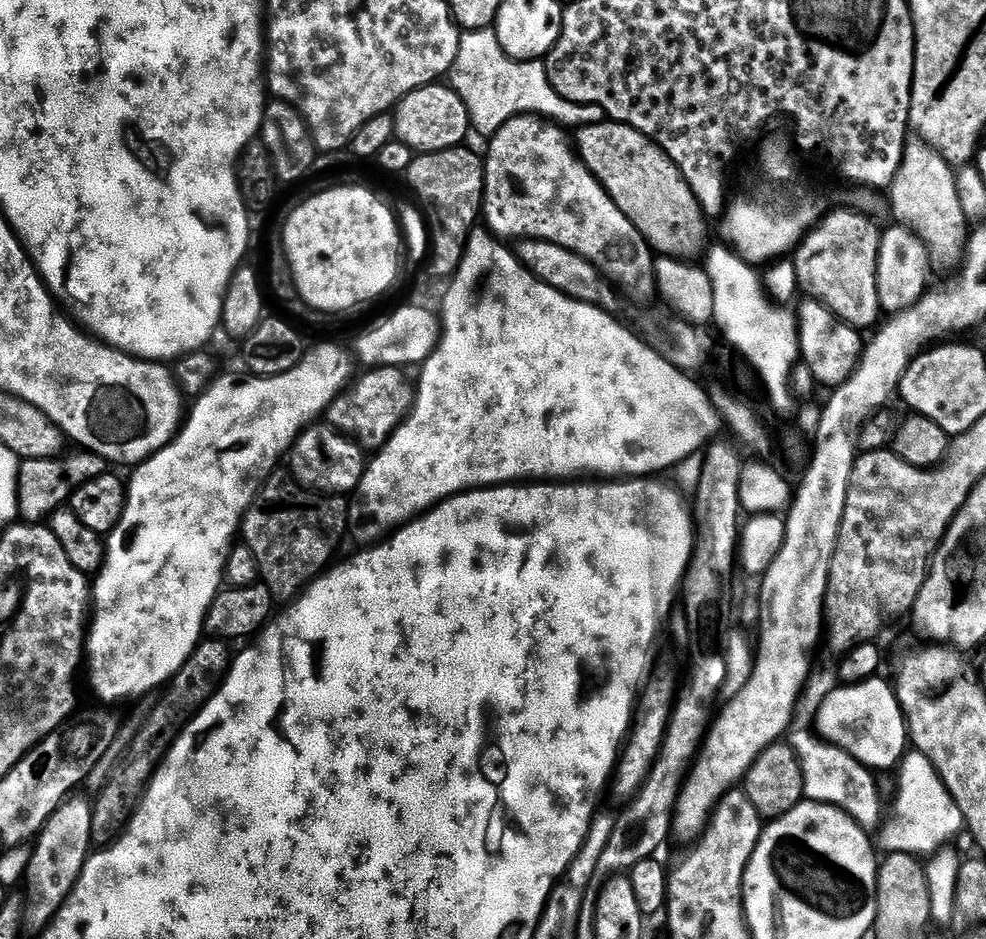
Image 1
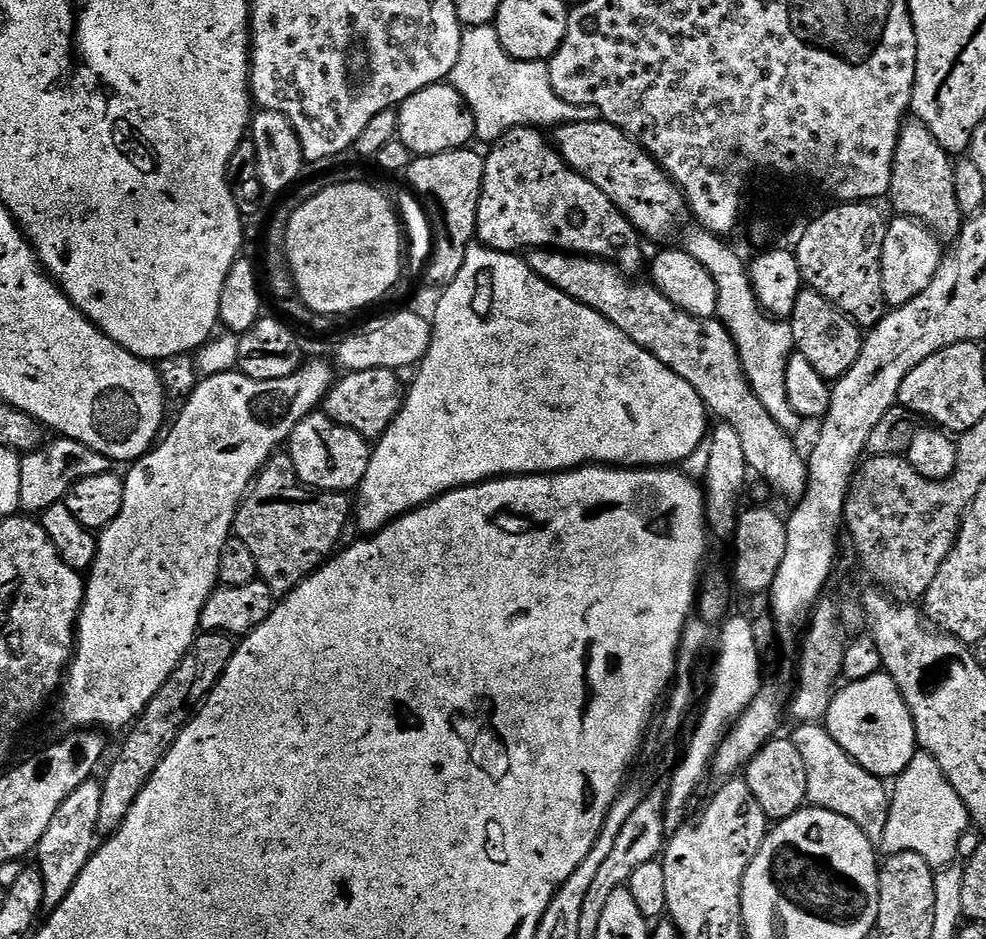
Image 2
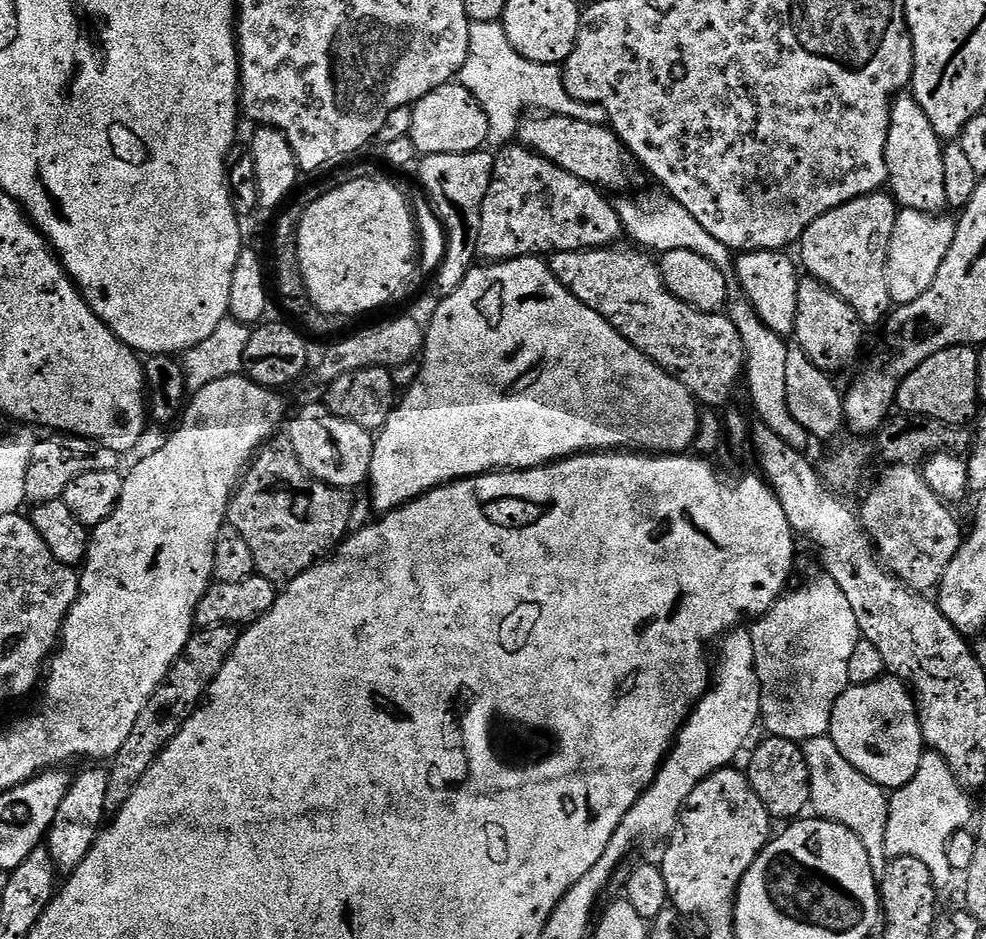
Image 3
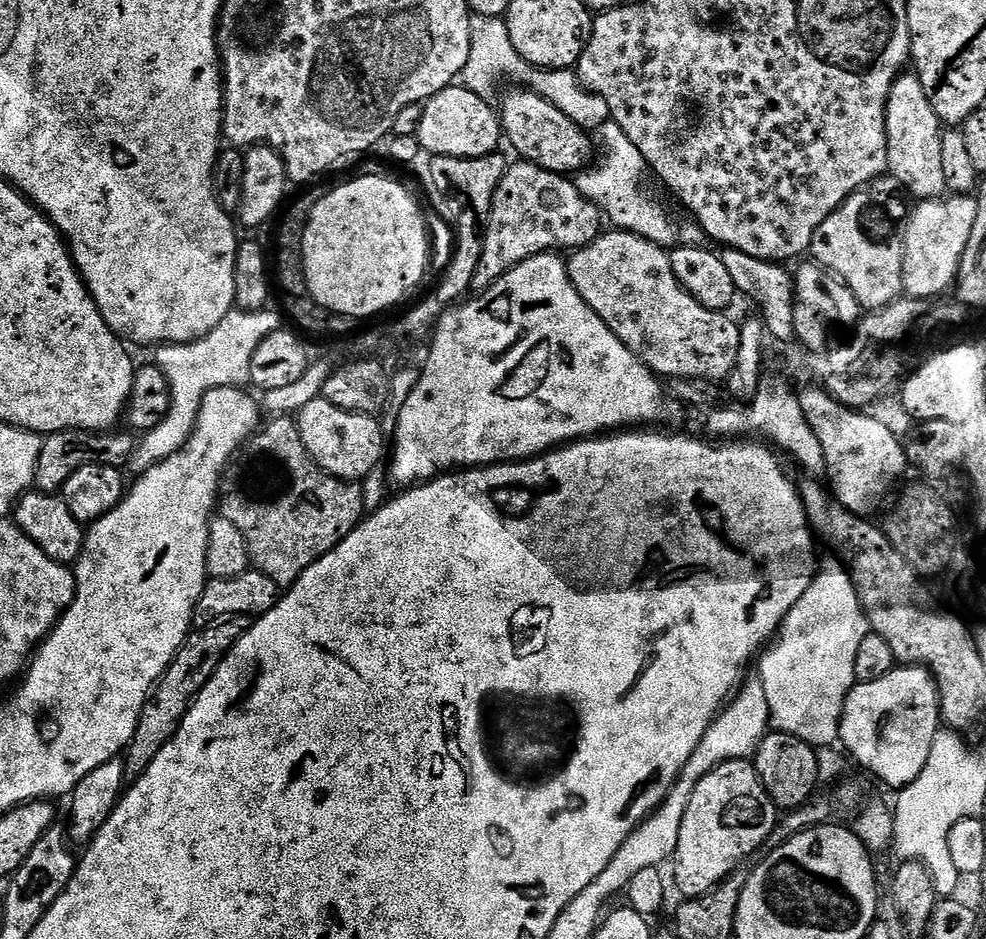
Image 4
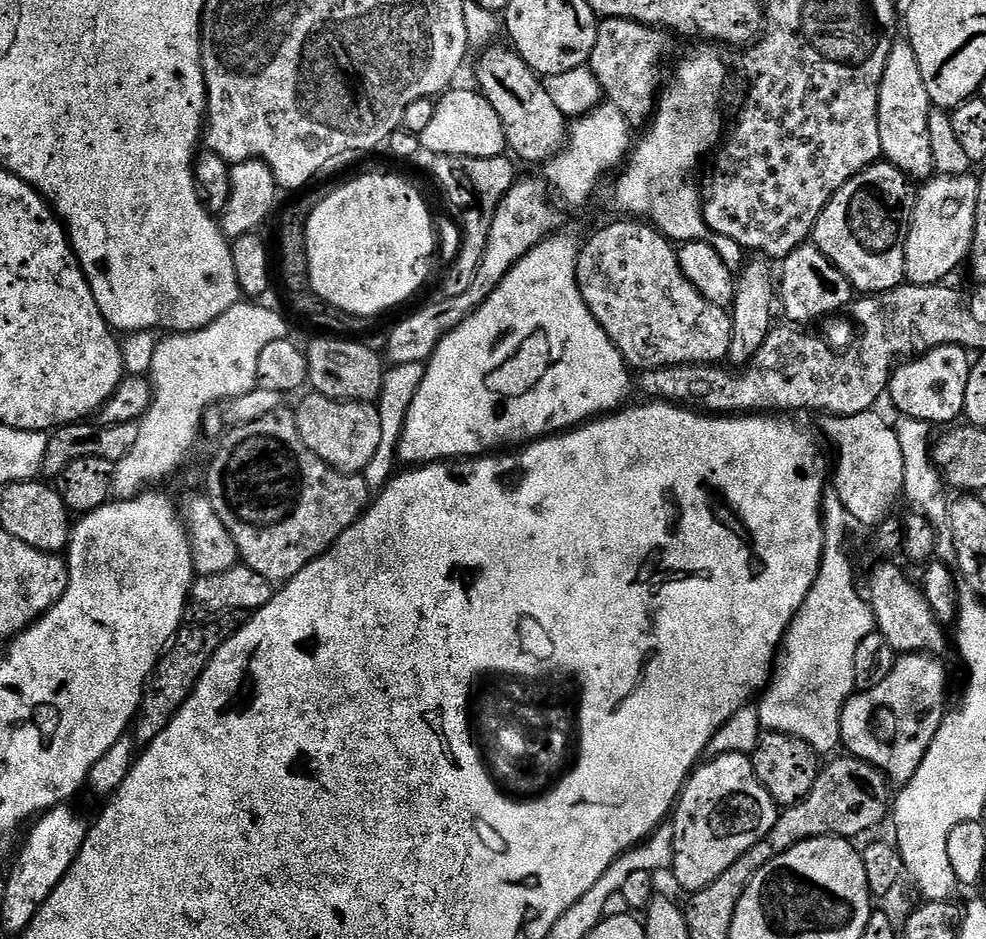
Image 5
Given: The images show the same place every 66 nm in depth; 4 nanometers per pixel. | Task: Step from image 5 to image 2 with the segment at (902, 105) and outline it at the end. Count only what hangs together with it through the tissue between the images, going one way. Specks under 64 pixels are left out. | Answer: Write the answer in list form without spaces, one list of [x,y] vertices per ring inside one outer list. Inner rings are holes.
[[[919,122],[905,123],[900,129],[900,141],[892,167],[890,201],[901,217],[915,220],[924,225],[933,236],[944,242],[959,237],[962,227],[962,213],[954,198],[954,164],[949,153]]]

